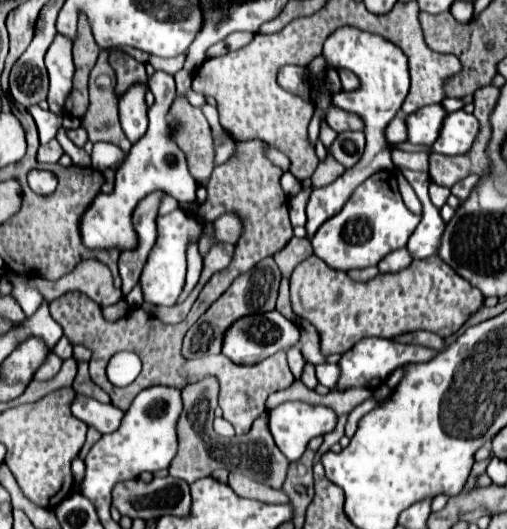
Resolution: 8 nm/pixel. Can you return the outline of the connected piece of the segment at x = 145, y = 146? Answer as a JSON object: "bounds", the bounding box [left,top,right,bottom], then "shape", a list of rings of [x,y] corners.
{"bounds":[80,71,196,249],"shape":[[[154,71],[148,77],[148,87],[156,97],[156,103],[148,111],[148,131],[140,141],[132,145],[128,151],[124,163],[120,165],[120,171],[116,173],[116,183],[112,195],[98,193],[94,201],[88,205],[80,219],[80,237],[86,249],[134,249],[136,247],[136,231],[132,225],[132,213],[136,205],[152,191],[162,189],[168,195],[172,195],[180,203],[190,203],[196,197],[196,181],[192,179],[188,167],[186,167],[186,155],[180,151],[180,147],[170,139],[168,125],[166,125],[166,113],[170,105],[176,99],[176,87],[174,77],[164,71]]]}

